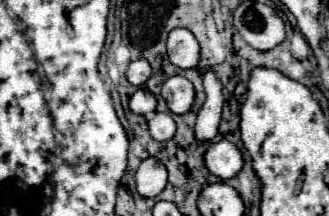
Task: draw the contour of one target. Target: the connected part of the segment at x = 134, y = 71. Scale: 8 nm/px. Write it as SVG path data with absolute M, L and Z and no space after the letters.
M134 60L128 64L128 70L126 70L126 80L134 86L144 86L144 82L150 78L152 74L152 68L146 60Z

